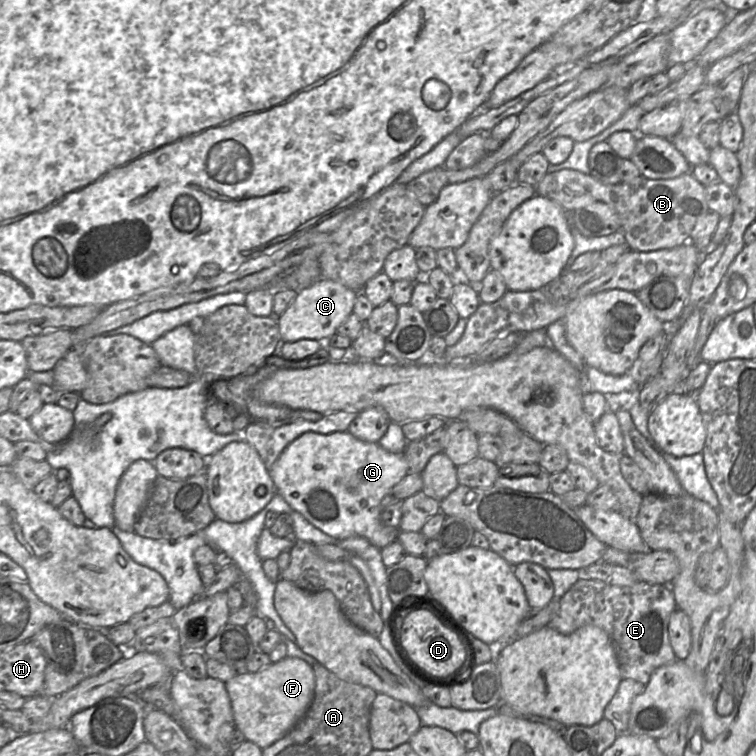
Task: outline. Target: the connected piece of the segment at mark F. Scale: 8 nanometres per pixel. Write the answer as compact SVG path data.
M285 657L258 672L238 673L225 682L231 700L235 727L264 749L283 738L306 714L315 690L315 674L301 658Z

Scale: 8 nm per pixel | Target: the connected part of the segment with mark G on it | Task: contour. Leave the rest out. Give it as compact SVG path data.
M348 431L330 434L304 433L291 442L269 468L277 493L312 525L336 539L362 536L380 549L397 540L399 533L399 528L382 522L381 501L408 472L404 452L390 452L379 443L362 441Z

